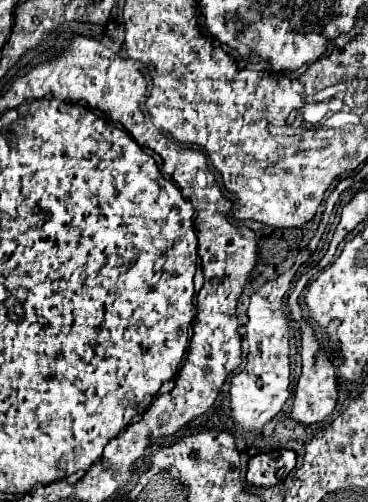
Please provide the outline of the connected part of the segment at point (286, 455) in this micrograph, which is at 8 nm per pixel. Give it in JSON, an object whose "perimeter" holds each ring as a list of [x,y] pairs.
{"perimeter":[[[281,448],[257,454],[249,460],[247,482],[255,486],[273,486],[295,468],[295,452]]]}

